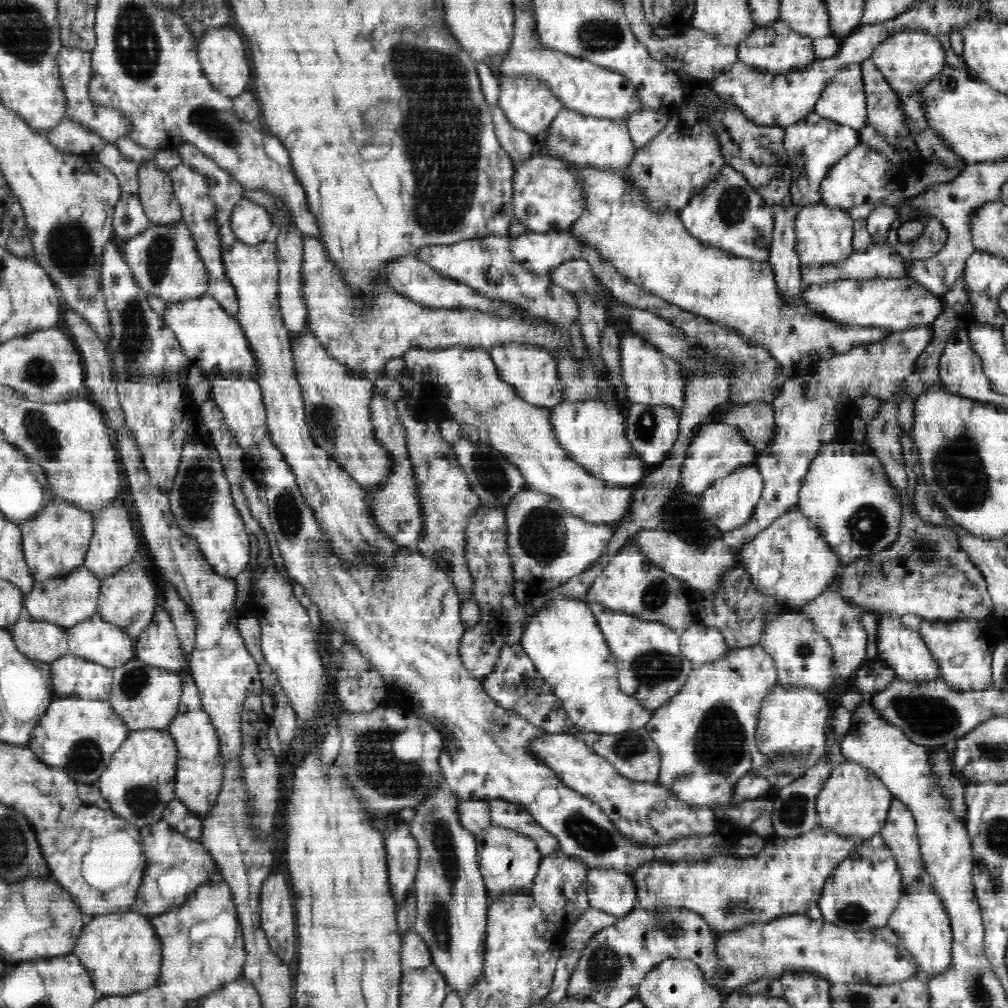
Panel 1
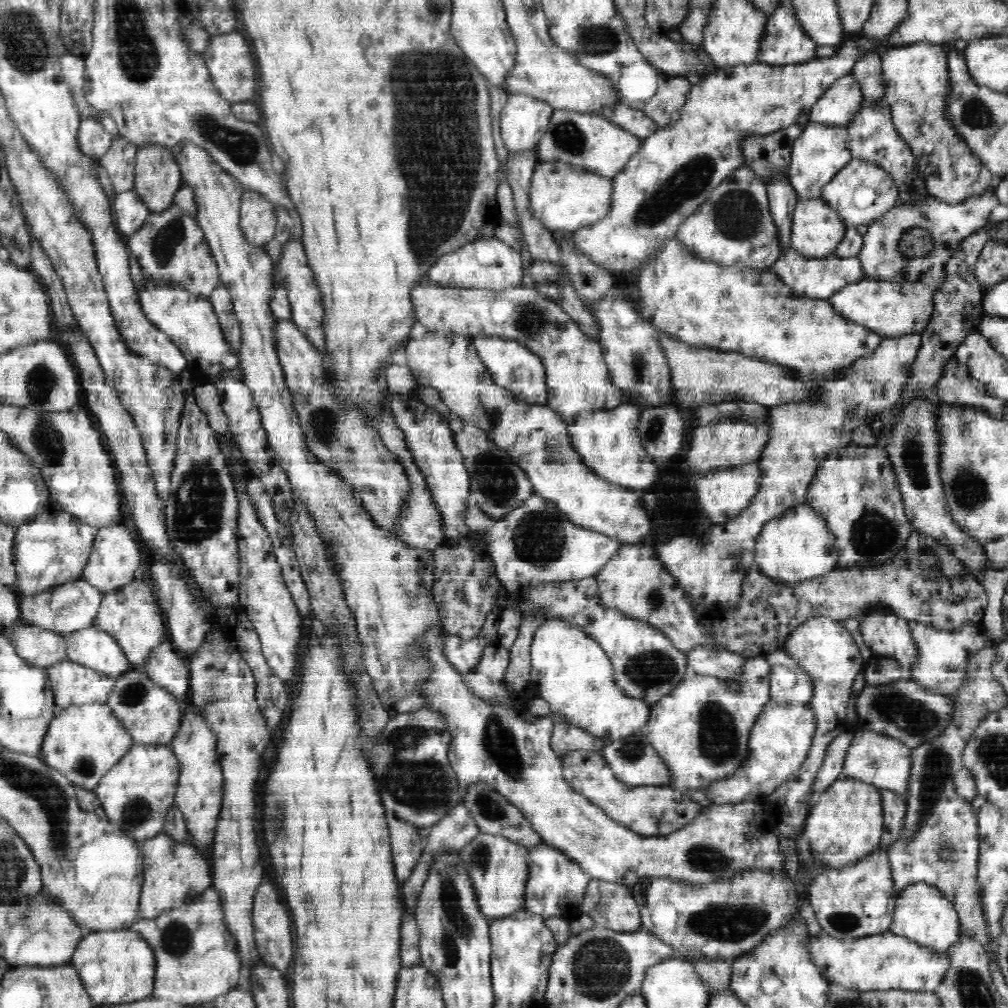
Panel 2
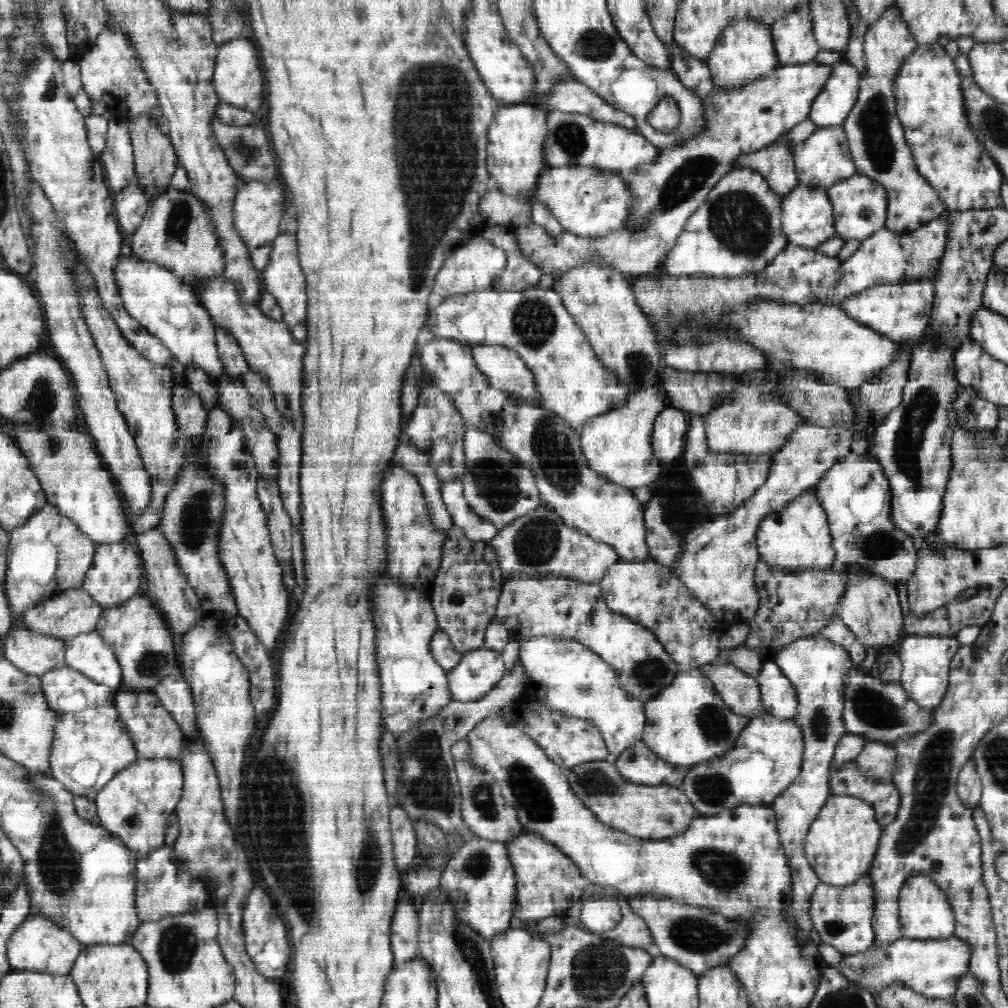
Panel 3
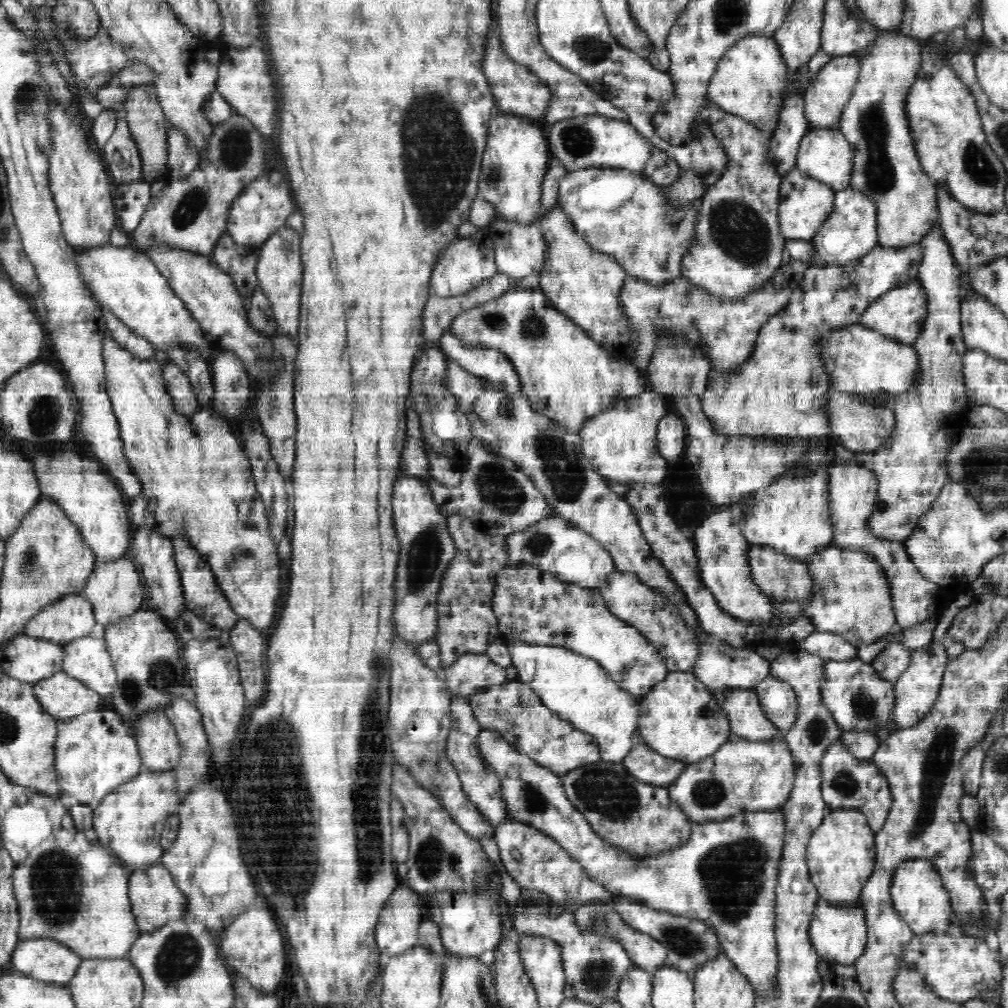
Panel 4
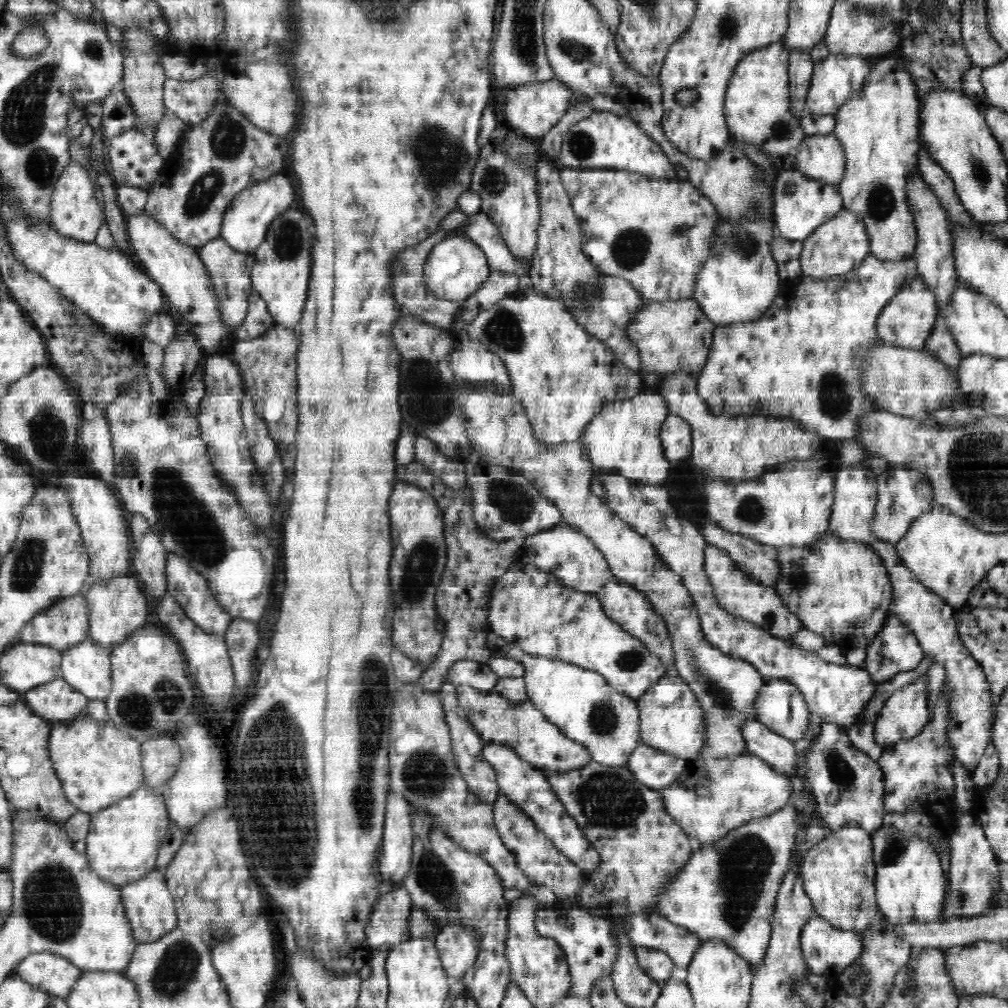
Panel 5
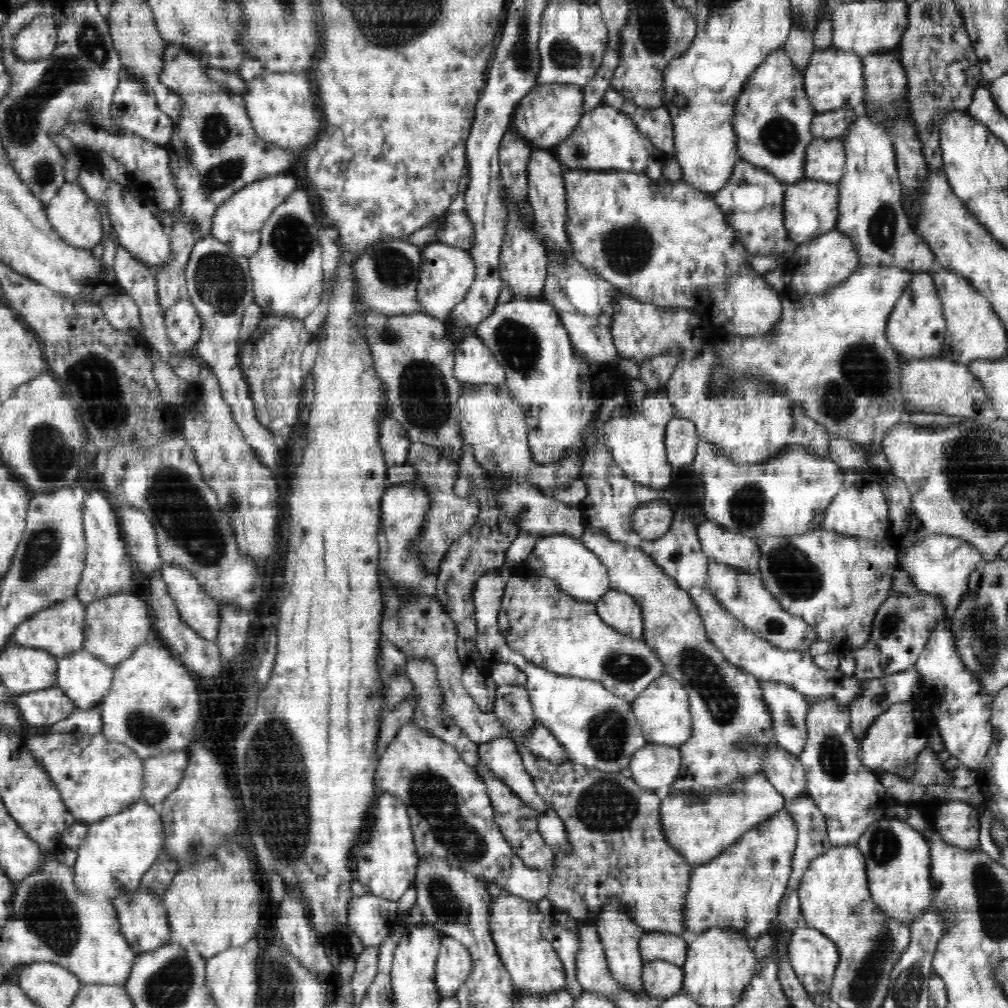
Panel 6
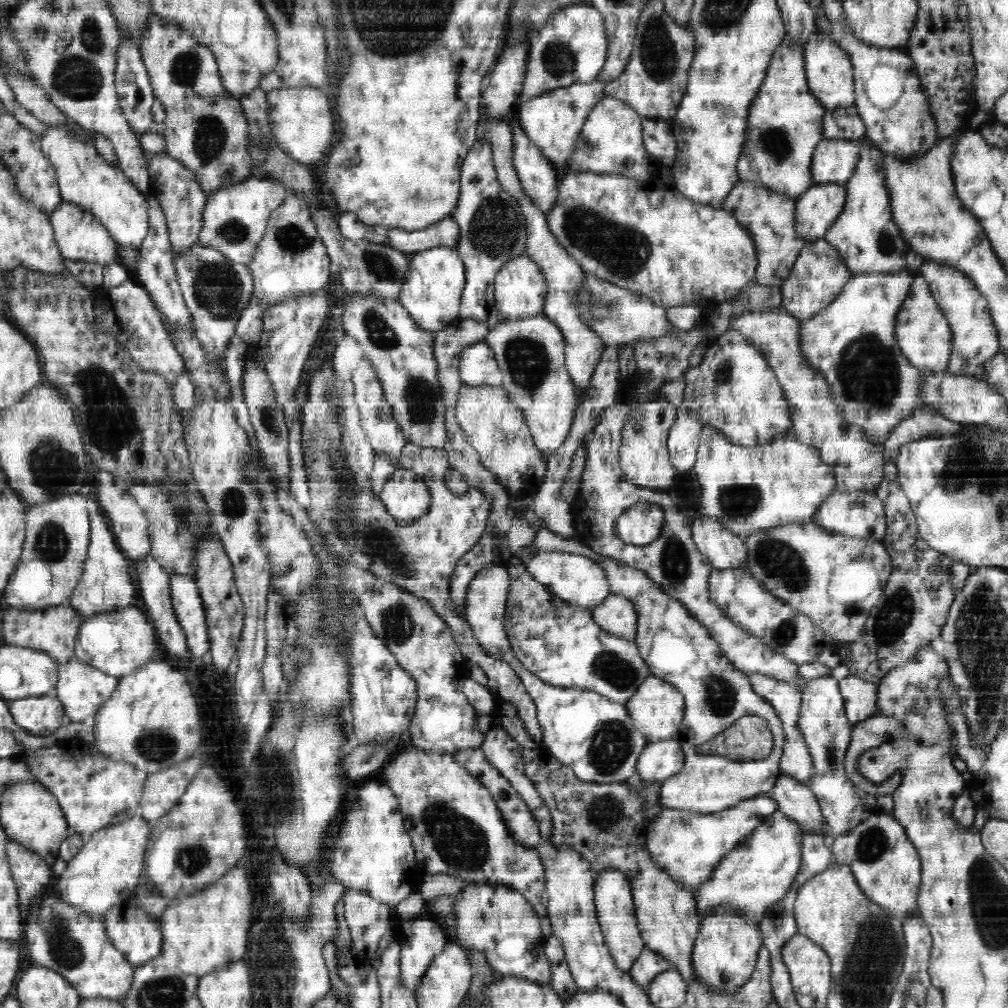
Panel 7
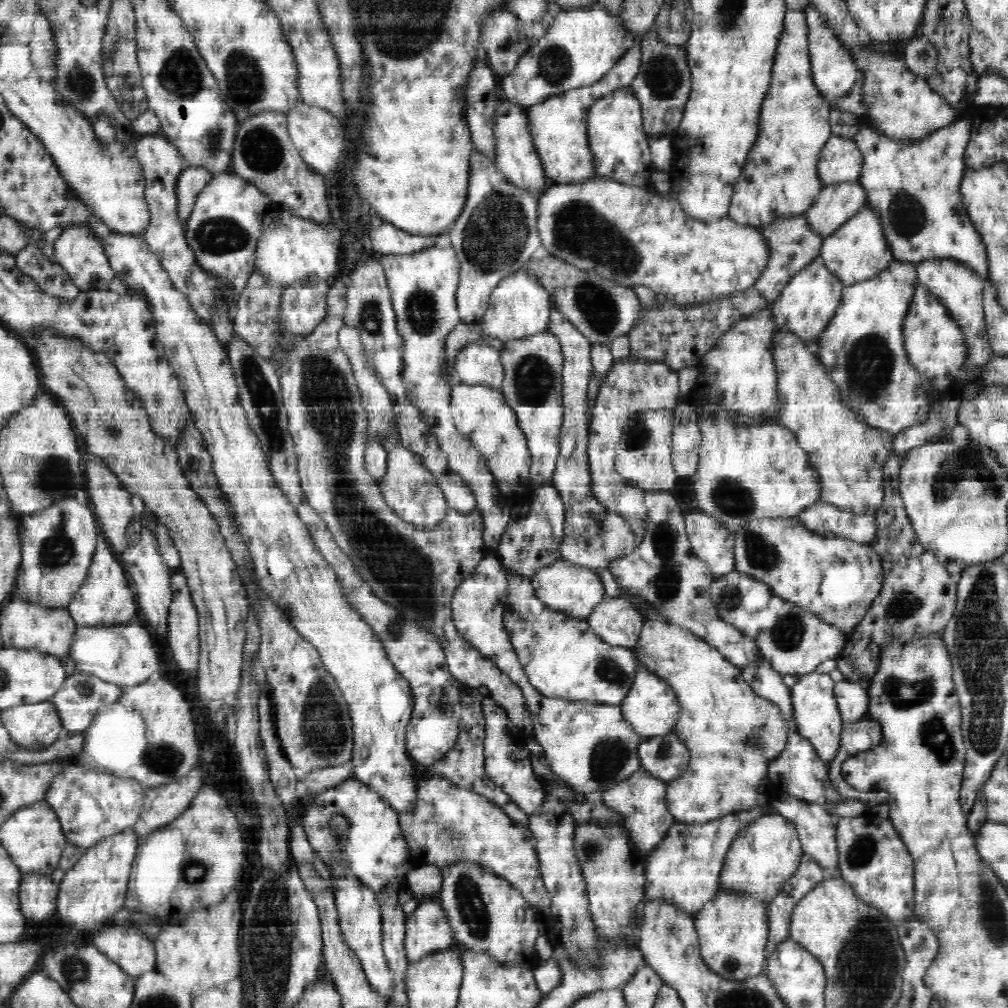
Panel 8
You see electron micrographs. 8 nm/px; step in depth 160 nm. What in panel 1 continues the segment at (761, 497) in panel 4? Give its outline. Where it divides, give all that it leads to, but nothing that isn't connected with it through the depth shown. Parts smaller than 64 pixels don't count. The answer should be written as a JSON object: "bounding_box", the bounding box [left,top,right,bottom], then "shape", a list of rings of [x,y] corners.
{"bounding_box":[737,509,841,611],"shape":[[[799,509],[776,518],[750,542],[744,543],[737,556],[740,566],[748,571],[760,592],[776,597],[794,611],[822,594],[839,573],[841,564],[816,525],[812,525]]]}

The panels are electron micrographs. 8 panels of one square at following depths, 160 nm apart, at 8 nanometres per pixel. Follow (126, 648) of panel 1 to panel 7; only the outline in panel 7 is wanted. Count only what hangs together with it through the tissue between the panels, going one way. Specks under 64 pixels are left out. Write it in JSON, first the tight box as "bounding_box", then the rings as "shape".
{"bounding_box":[53,656,119,723],"shape":[[[73,656],[68,662],[60,662],[59,678],[53,693],[63,703],[67,722],[82,723],[88,717],[96,714],[103,702],[111,698],[118,684],[119,678],[82,663],[76,656]]]}

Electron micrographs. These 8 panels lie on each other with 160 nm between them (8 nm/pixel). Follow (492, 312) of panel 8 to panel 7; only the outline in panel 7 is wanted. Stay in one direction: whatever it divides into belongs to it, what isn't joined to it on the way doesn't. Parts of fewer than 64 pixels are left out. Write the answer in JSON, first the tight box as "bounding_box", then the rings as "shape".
{"bounding_box":[493,254,547,320],"shape":[[[522,254],[501,266],[496,274],[493,286],[495,308],[502,320],[526,319],[530,315],[538,315],[545,308],[547,294],[546,279],[539,263],[534,262],[528,255]]]}

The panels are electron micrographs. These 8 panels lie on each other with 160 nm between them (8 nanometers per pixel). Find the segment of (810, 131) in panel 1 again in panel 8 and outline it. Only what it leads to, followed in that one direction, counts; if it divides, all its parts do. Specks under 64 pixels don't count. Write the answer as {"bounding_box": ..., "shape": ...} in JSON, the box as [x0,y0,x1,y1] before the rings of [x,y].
{"bounding_box":[817,135,863,185],"shape":[[[832,135],[818,156],[817,172],[821,183],[834,185],[857,182],[863,170],[863,156],[853,139]]]}

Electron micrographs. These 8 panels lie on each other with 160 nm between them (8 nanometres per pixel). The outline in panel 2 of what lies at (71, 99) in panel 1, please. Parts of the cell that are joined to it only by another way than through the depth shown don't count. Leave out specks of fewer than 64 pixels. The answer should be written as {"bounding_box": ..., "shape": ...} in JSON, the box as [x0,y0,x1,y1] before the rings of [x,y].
{"bounding_box":[60,52,100,120],"shape":[[[65,52],[60,57],[61,62],[61,70],[63,79],[69,84],[69,89],[71,90],[71,96],[74,99],[74,104],[76,105],[76,108],[78,109],[79,116],[84,118],[96,118],[100,120],[99,118],[99,110],[92,108],[92,106],[89,105],[89,102],[86,100],[85,92],[83,89],[84,83],[85,83],[85,59],[83,56],[72,54],[70,52]]]}

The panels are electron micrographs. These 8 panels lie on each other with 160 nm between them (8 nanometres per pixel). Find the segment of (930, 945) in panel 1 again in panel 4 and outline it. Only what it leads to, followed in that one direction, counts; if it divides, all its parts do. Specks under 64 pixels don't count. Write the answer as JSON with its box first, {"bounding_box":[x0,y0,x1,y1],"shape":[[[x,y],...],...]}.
{"bounding_box":[890,860,953,935],"shape":[[[928,860],[904,861],[892,877],[890,894],[893,906],[915,935],[944,934],[950,929],[953,910],[949,890],[944,890],[944,883],[940,880],[940,875],[932,862]]]}

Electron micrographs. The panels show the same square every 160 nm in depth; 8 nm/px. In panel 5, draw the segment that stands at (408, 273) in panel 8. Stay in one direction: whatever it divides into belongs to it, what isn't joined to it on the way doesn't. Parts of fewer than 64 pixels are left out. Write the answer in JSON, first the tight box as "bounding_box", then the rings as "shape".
{"bounding_box":[424,234,492,300],"shape":[[[454,234],[436,244],[424,263],[427,287],[436,298],[442,300],[464,300],[474,294],[492,274],[487,256],[468,236]]]}

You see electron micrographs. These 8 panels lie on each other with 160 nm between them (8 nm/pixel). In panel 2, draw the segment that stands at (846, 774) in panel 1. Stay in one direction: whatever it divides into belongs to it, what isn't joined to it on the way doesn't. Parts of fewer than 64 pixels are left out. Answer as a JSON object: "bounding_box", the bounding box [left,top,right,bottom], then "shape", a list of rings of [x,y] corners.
{"bounding_box":[804,780,884,869],"shape":[[[836,780],[832,783],[828,790],[817,795],[804,825],[809,849],[815,850],[815,854],[823,859],[824,866],[830,869],[848,866],[848,862],[856,862],[858,858],[864,858],[872,850],[876,850],[884,830],[882,790],[881,794],[878,794],[876,786],[858,782],[858,780]]]}

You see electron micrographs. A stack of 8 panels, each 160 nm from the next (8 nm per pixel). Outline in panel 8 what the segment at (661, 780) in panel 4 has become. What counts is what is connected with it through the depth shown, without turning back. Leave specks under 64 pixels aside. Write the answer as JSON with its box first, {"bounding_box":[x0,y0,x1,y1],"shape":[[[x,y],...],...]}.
{"bounding_box":[637,731,688,782],"shape":[[[674,731],[668,735],[643,738],[637,748],[641,767],[665,782],[676,780],[688,768],[688,747]]]}

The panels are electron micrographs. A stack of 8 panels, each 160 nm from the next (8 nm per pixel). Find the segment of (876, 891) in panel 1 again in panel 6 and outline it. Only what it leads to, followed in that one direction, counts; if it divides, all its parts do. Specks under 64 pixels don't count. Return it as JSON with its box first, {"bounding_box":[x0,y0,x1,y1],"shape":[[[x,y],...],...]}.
{"bounding_box":[785,926,839,997],"shape":[[[798,926],[794,932],[790,933],[790,936],[789,944],[785,948],[787,957],[798,980],[803,984],[804,990],[811,997],[815,994],[828,993],[831,989],[833,974],[839,964],[838,946],[828,939],[828,936],[811,926]]]}

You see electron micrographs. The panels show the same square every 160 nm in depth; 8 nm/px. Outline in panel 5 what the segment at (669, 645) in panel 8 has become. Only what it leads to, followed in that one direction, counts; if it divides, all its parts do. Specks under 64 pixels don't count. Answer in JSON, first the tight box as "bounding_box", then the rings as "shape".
{"bounding_box":[504,412,766,758],"shape":[[[518,412],[516,418],[506,420],[504,453],[509,466],[524,475],[544,498],[560,509],[565,524],[582,531],[596,545],[607,559],[615,580],[634,587],[642,594],[648,594],[647,600],[656,606],[658,614],[664,614],[663,621],[672,646],[676,646],[674,673],[692,688],[692,694],[699,700],[705,714],[707,742],[698,757],[728,758],[729,755],[747,754],[742,727],[753,712],[754,702],[765,686],[766,679],[751,663],[723,654],[707,641],[701,629],[699,612],[680,575],[671,571],[662,562],[652,543],[618,518],[602,497],[592,495],[590,480],[595,472],[582,442],[576,440],[556,445],[540,442],[535,438],[527,414]]]}

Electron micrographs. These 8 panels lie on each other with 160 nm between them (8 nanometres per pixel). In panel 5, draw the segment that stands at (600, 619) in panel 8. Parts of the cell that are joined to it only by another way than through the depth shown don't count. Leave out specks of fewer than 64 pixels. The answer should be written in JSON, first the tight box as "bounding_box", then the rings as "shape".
{"bounding_box":[596,580,674,672],"shape":[[[610,580],[602,591],[596,594],[600,599],[603,611],[608,618],[619,623],[624,630],[639,638],[648,649],[657,656],[661,664],[669,672],[674,672],[674,649],[670,634],[668,634],[667,626],[664,624],[663,618],[654,612],[653,604],[638,590],[632,586],[628,586],[618,580]]]}

